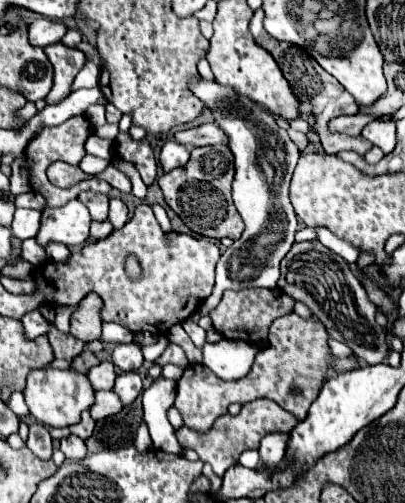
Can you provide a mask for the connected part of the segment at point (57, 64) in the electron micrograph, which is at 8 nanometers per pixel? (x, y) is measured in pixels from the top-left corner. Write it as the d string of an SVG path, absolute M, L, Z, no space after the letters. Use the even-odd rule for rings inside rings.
M54 43L44 47L44 53L48 55L52 67L54 67L54 87L46 97L46 103L60 103L66 95L72 91L72 83L78 75L78 71L86 63L86 55L80 49L66 47L62 43Z

